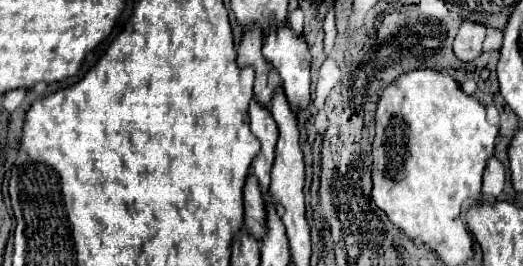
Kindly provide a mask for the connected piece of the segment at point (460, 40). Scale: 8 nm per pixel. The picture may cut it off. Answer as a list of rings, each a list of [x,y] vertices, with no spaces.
[[[462,21],[458,35],[454,39],[454,53],[460,61],[474,61],[482,53],[482,41],[484,41],[486,27],[482,23]]]

